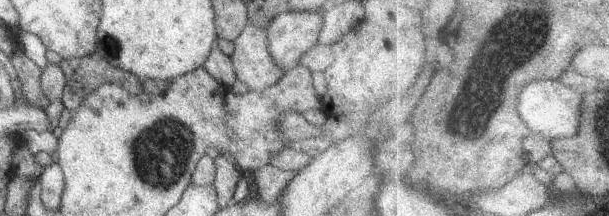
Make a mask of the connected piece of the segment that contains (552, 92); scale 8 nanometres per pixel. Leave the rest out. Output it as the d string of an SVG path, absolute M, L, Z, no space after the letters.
M531 82L521 94L521 114L535 132L541 132L549 138L571 138L581 132L583 96L579 90L563 86L563 82Z

